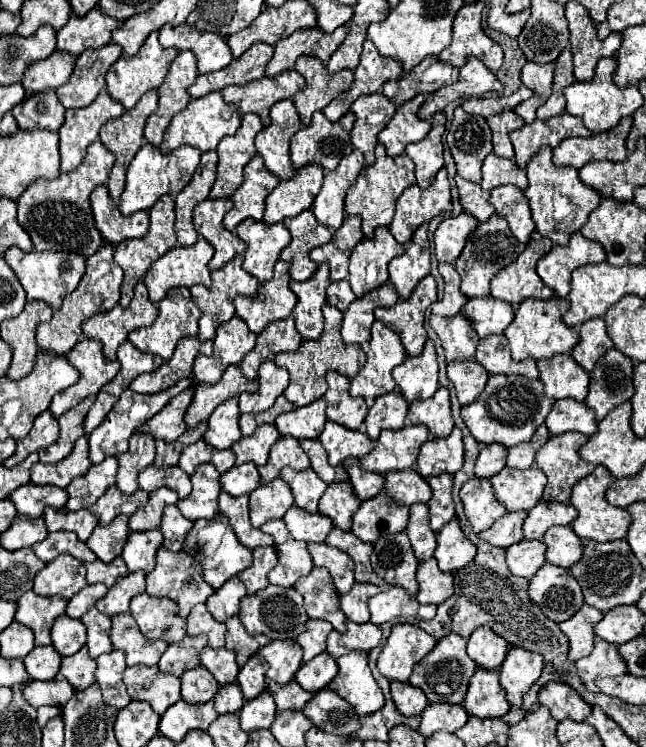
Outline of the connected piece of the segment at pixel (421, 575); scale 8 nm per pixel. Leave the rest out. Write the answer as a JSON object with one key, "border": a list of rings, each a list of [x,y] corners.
{"border":[[[435,558],[419,564],[417,582],[419,582],[417,600],[421,604],[441,604],[453,594],[453,574],[441,572]]]}

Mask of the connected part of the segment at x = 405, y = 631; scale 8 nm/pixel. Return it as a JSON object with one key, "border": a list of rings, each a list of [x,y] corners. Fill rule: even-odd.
{"border":[[[395,624],[387,638],[377,668],[389,680],[407,682],[415,664],[435,648],[435,638],[413,624]]]}

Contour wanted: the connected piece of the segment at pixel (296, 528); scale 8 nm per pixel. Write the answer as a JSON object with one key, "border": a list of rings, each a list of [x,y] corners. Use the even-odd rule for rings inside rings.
{"border":[[[291,506],[287,514],[283,516],[283,522],[287,524],[293,538],[303,542],[325,542],[329,530],[333,528],[333,522],[323,514],[309,514],[299,506]]]}

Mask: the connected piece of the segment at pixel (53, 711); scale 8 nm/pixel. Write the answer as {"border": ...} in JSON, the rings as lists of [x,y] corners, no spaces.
{"border":[[[41,706],[39,710],[37,710],[37,722],[39,722],[39,726],[43,728],[51,718],[55,718],[55,716],[59,716],[61,714],[61,708],[55,708],[55,706]]]}

